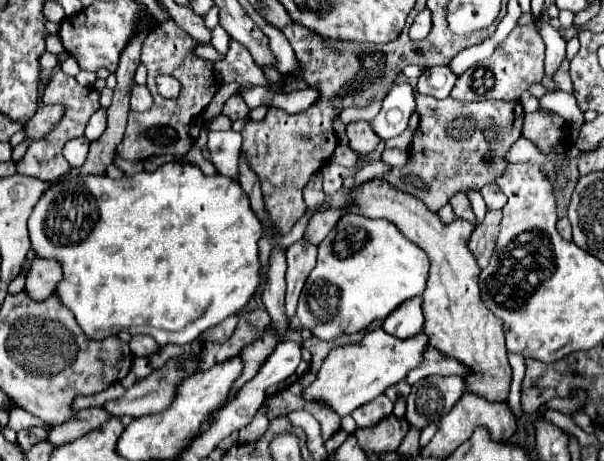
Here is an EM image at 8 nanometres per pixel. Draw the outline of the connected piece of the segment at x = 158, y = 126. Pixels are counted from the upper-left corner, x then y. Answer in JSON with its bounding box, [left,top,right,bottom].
[117,20,219,162]

